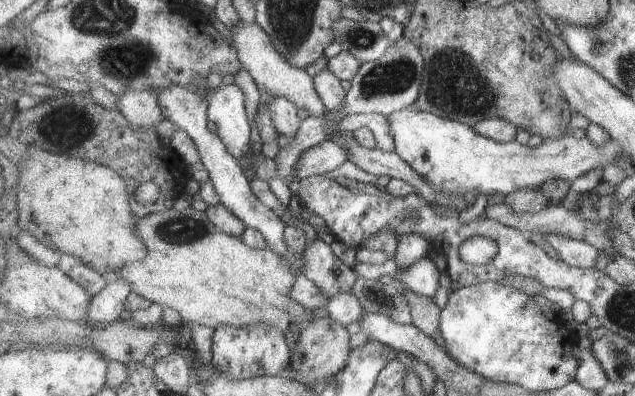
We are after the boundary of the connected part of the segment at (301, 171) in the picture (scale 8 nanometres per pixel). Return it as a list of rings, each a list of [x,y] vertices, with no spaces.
[[[324,141],[310,147],[299,157],[293,179],[299,182],[308,177],[323,176],[328,171],[338,169],[348,160],[350,153],[342,145],[336,145],[334,141]]]

